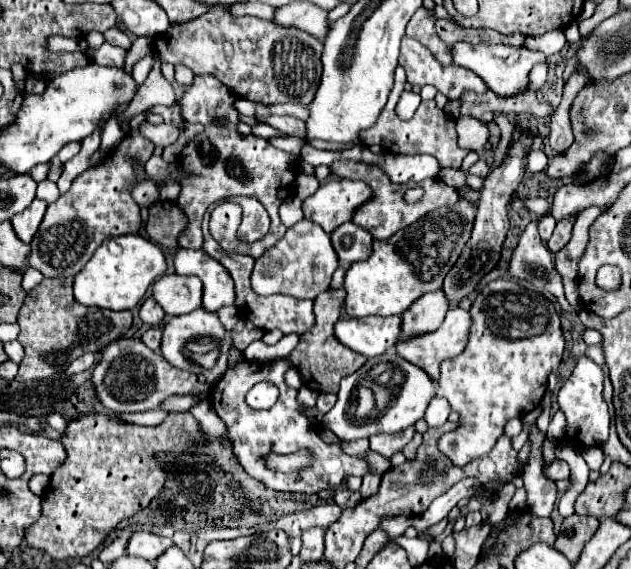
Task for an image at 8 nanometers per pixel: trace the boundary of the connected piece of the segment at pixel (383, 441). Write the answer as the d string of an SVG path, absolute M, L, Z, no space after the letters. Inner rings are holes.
M408 427L404 429L402 433L394 433L394 435L372 435L370 437L370 451L376 451L380 455L384 455L386 459L390 459L394 453L402 451L404 445L412 439L414 435L414 427Z

